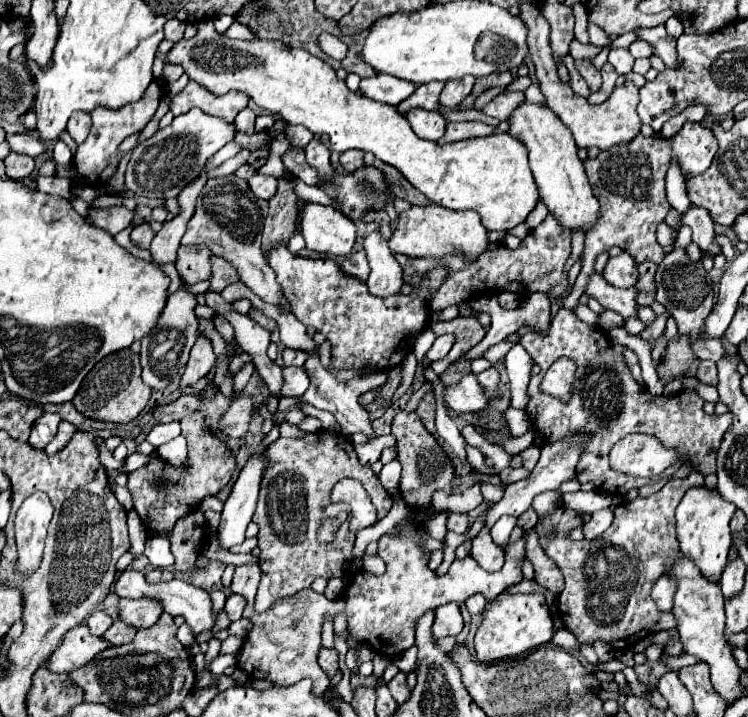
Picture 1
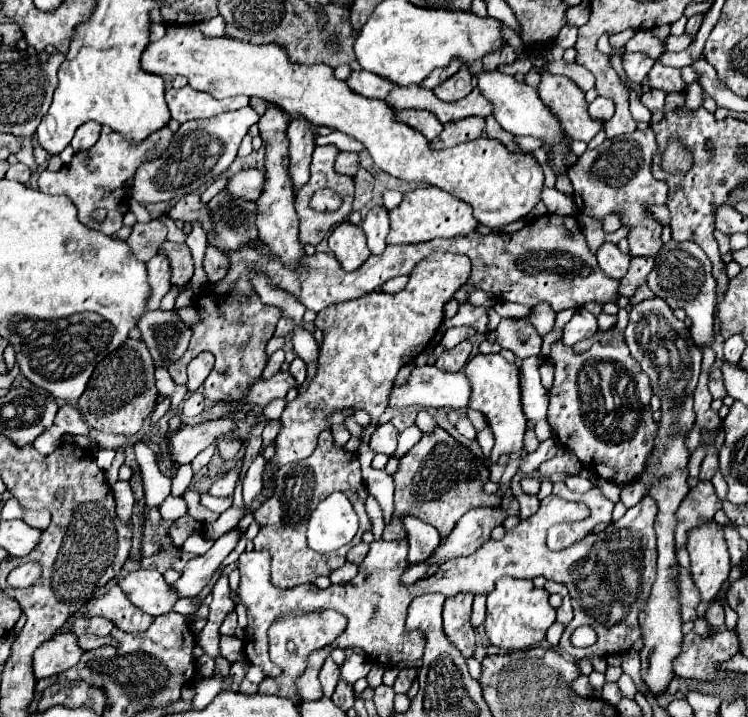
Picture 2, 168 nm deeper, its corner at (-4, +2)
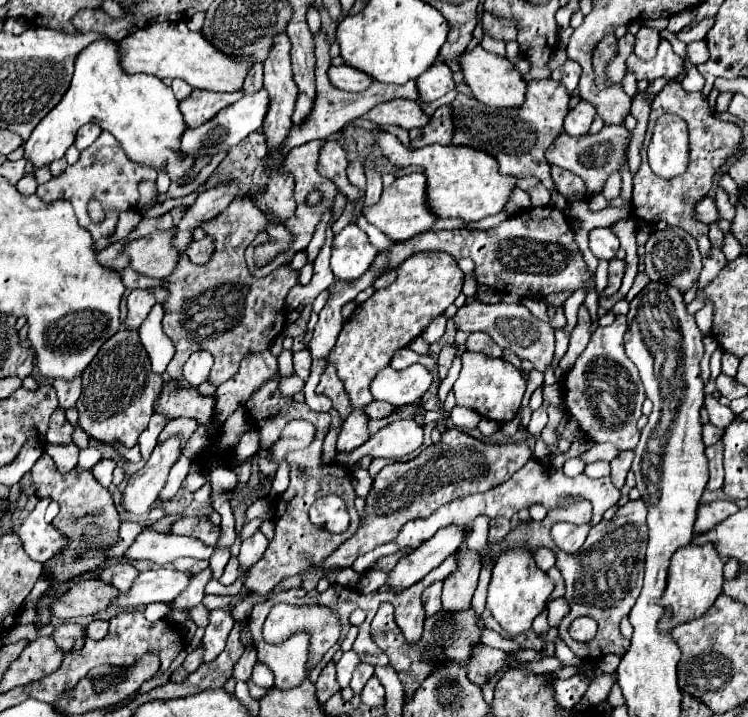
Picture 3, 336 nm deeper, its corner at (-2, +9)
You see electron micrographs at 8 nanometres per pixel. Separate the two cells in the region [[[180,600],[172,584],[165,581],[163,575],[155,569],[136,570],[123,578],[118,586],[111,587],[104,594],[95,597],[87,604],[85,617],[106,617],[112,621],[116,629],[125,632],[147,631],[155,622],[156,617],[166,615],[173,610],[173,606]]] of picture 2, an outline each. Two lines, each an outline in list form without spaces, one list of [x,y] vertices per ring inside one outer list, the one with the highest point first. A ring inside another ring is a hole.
[[[155,569],[136,570],[123,578],[118,587],[122,589],[133,605],[153,617],[166,615],[180,600],[172,584]]]
[[[118,586],[111,587],[104,594],[87,604],[85,617],[106,617],[116,629],[125,632],[147,631],[156,617],[143,612],[128,599]]]

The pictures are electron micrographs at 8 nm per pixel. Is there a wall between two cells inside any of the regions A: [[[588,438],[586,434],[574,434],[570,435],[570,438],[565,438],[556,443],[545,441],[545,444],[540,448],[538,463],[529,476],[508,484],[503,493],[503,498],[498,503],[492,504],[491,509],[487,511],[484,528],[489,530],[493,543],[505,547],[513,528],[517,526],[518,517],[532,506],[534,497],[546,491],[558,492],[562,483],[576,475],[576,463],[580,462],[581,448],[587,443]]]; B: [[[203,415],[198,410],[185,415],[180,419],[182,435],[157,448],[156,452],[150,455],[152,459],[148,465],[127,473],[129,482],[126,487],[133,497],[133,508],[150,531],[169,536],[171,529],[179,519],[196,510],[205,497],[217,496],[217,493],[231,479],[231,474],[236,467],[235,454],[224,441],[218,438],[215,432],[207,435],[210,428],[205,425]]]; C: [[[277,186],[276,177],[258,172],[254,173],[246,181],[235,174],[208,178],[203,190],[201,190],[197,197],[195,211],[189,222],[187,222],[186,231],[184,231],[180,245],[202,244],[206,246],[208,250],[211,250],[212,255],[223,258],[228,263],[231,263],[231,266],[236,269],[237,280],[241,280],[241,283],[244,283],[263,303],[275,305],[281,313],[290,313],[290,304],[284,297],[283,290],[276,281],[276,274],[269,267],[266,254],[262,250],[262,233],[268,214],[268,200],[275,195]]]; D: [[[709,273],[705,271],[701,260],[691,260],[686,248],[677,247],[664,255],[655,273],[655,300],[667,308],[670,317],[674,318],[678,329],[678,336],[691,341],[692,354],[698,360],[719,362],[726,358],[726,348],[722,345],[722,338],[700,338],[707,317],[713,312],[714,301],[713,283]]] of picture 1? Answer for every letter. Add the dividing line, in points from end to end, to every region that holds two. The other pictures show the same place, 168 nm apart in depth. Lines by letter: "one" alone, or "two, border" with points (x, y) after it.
A: two, border (517, 518), (512, 515), (503, 514), (489, 530)
B: two, border (182, 433), (187, 444), (188, 464), (185, 467), (180, 468), (166, 462), (157, 451)
C: two, border (247, 180), (248, 188), (258, 198), (267, 201)
D: one

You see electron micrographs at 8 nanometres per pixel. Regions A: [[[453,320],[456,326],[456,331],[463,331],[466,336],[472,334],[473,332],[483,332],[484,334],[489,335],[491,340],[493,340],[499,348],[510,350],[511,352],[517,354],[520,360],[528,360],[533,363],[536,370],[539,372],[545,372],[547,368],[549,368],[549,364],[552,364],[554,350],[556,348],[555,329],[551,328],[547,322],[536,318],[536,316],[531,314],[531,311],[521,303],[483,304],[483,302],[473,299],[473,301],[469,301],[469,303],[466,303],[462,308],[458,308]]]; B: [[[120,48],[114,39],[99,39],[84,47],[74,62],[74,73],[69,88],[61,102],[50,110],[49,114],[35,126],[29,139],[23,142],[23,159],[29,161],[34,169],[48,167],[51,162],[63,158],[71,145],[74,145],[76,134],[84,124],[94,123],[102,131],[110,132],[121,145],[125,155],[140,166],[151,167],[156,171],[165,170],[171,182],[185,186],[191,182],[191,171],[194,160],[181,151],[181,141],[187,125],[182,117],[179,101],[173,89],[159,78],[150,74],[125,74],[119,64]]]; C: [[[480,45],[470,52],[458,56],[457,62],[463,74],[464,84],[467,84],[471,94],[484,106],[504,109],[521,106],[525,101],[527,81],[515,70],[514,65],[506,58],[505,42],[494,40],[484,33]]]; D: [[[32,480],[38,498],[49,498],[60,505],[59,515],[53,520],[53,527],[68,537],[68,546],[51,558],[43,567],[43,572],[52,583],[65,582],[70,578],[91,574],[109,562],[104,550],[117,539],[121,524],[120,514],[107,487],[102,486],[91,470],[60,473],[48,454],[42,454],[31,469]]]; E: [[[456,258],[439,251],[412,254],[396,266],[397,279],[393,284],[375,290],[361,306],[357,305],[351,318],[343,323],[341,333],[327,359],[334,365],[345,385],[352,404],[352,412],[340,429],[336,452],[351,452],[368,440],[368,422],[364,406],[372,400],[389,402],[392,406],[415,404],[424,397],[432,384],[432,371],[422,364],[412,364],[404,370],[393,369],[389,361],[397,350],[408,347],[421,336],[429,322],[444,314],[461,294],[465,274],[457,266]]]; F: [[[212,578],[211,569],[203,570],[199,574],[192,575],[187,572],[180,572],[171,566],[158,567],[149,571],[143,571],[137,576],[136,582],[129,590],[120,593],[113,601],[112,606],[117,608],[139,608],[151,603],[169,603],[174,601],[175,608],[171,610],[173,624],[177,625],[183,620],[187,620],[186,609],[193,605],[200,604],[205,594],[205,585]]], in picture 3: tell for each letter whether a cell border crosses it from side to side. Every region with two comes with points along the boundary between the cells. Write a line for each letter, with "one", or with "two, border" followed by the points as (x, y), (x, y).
A: one
B: one
C: two, border (480, 44), (484, 49), (505, 57)
D: one
E: two, border (388, 366), (382, 368), (370, 382), (370, 393), (374, 398)
F: two, border (191, 574), (188, 584), (174, 600)

